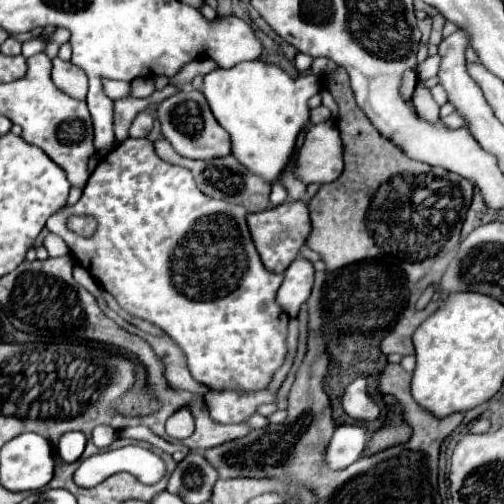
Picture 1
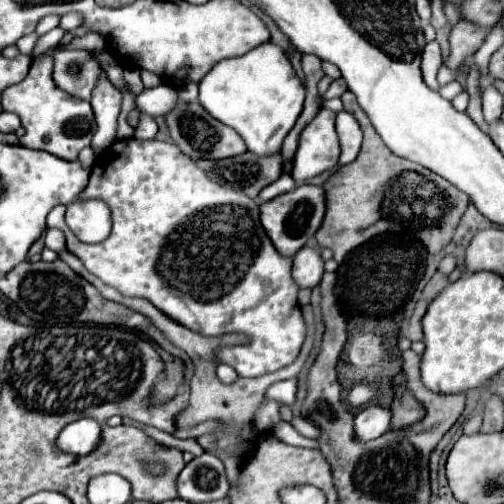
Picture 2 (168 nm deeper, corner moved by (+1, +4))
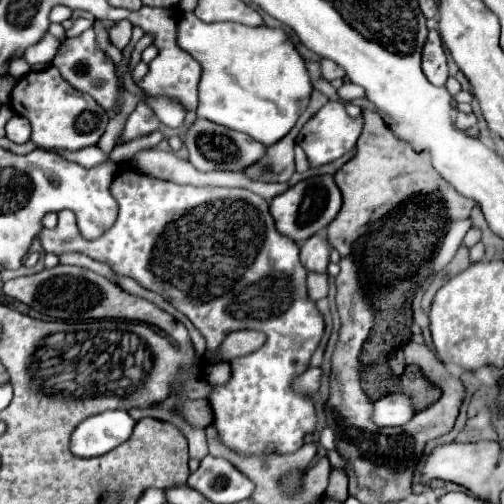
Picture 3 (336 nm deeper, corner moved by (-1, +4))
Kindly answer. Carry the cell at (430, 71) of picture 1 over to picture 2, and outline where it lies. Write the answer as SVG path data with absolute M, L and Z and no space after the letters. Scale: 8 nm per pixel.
M466 21L457 23L451 30L450 54L443 64L453 70L459 68L467 57L472 56L478 50L478 46L484 42L486 34L492 28L494 26L481 27Z

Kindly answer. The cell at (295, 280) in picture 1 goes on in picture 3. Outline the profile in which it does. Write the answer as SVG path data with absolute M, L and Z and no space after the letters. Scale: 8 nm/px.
M314 234L300 246L302 264L310 272L326 272L330 262L330 244L324 234Z

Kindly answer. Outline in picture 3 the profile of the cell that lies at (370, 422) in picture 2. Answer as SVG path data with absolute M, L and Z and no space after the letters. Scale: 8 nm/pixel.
M394 392L374 404L374 422L378 426L404 426L414 418L416 410L406 392Z

